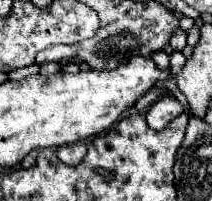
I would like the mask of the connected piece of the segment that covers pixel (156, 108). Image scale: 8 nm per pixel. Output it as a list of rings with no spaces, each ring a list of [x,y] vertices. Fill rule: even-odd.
[[[161,96],[155,104],[151,104],[151,108],[147,110],[147,124],[153,130],[163,130],[171,120],[175,120],[175,116],[183,114],[183,106],[179,104],[177,98],[173,96]]]

